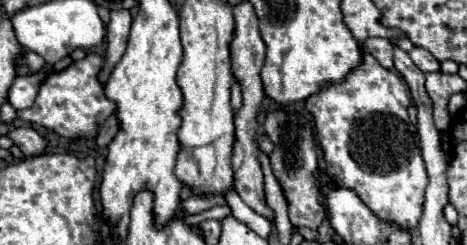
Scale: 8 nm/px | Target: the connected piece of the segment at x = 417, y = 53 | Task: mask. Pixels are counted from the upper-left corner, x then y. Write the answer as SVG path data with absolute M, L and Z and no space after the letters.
M412 48L408 56L424 74L440 71L440 62L436 62L436 58L432 58L432 54L428 54L428 50L424 48Z

